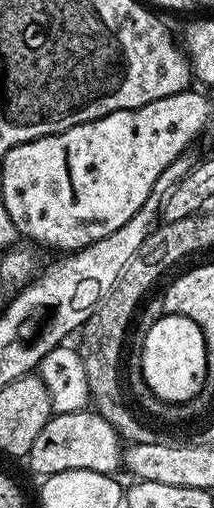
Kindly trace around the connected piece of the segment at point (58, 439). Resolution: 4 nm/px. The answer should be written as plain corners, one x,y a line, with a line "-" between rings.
86,408
72,413
55,413
49,418
37,439
33,439
33,447
27,452
26,460
31,461
32,471
39,473
40,478
52,477
61,471
86,469
115,475
123,465
124,452
118,431
101,414

